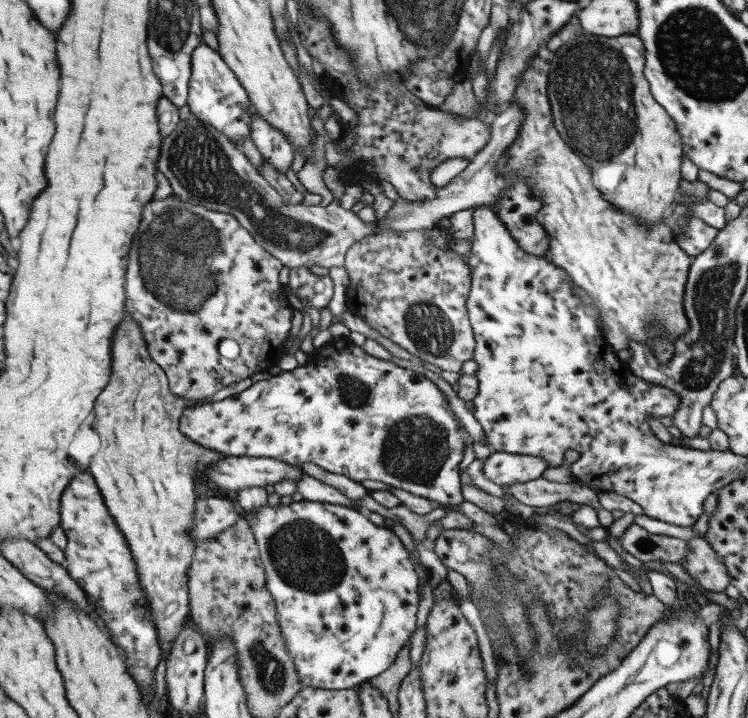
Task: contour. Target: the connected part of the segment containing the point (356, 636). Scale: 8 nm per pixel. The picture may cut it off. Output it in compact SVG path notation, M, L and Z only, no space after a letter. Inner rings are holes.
M302 500L300 502L292 502L288 506L260 506L257 510L250 513L244 513L242 518L248 520L248 524L252 526L252 532L256 538L258 548L260 550L260 560L265 570L266 588L272 594L278 610L278 624L280 624L280 632L284 636L286 648L290 658L294 660L294 666L298 670L298 676L303 687L312 687L316 689L350 689L356 688L358 683L367 681L378 674L382 674L387 668L392 666L398 651L402 646L411 640L416 627L416 612L418 612L418 581L410 553L404 547L400 538L394 533L391 525L380 526L372 523L368 517L362 515L360 511L352 510L350 507L326 504L322 502L309 502Z

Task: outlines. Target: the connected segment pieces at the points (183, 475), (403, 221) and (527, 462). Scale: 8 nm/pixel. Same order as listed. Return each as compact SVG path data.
M124 312L122 321L112 338L112 374L94 405L95 422L93 429L102 439L99 452L92 458L88 472L100 489L104 505L122 531L128 547L134 555L142 589L148 599L150 615L156 623L158 641L162 654L170 652L174 639L182 634L184 625L190 622L190 598L188 596L188 569L192 564L197 543L190 536L194 521L195 500L193 473L199 463L214 464L224 460L222 454L212 453L191 442L180 432L180 417L191 404L176 396L168 386L164 369L152 360L142 337L142 331L134 317Z
M509 104L508 108L506 108L501 113L497 114L496 119L491 124L491 135L490 135L490 142L484 145L484 148L476 153L476 157L468 159L466 157L460 158L449 158L445 160L442 164L438 164L432 172L430 172L430 181L434 183L438 187L436 190L436 198L430 201L424 202L412 202L402 199L396 189L390 182L386 182L386 180L380 180L379 185L381 186L384 195L393 200L394 204L392 208L388 211L388 214L384 220L375 220L373 222L364 223L356 213L352 212L351 210L346 210L342 208L340 205L340 200L344 195L345 191L345 183L346 178L344 176L344 172L337 170L333 167L328 167L324 170L324 183L326 187L330 189L333 200L330 203L323 203L320 205L302 205L300 203L290 203L290 201L286 201L276 189L257 171L256 167L250 163L250 160L242 153L241 148L236 146L236 144L232 143L222 131L215 129L212 125L201 121L198 117L194 115L190 115L186 120L181 120L178 123L178 126L174 132L170 133L165 139L163 139L161 144L161 151L160 151L160 158L157 162L157 170L164 173L164 176L168 178L168 182L172 187L174 195L178 197L178 199L182 199L182 201L186 201L193 205L200 205L203 207L208 208L208 210L213 210L219 213L226 213L231 214L232 216L238 219L238 222L242 225L242 227L246 228L248 232L250 232L251 236L254 238L254 241L258 243L262 248L266 249L274 258L278 258L283 266L288 266L288 268L300 268L300 266L308 267L310 269L311 266L322 266L322 268L332 268L332 267L344 267L348 272L348 278L350 280L350 285L348 285L348 292L347 292L347 308L350 309L353 314L357 314L357 316L361 316L362 320L370 326L370 328L374 328L380 336L384 336L384 338L388 338L388 340L392 340L394 344L398 344L400 348L404 348L412 354L414 357L421 358L422 360L426 360L426 362L430 362L430 364L434 364L434 366L438 366L443 371L452 371L461 373L462 371L462 364L466 362L466 360L472 360L474 358L474 350L475 350L475 340L474 340L474 333L472 332L472 327L469 321L468 311L467 311L467 298L471 288L471 270L469 263L464 261L463 255L456 253L455 251L446 251L446 249L440 249L436 243L431 242L429 240L430 229L435 228L438 222L444 218L449 217L452 213L464 210L464 209L472 209L474 207L478 207L479 205L487 205L489 208L494 206L494 202L498 200L498 194L502 192L502 181L500 180L500 174L496 173L494 166L496 166L496 162L498 162L498 158L502 156L502 152L506 148L508 148L514 139L516 139L516 135L518 135L518 131L520 131L520 125L522 125L522 119L524 119L524 114L522 114L522 110L517 105Z
M493 452L485 460L483 472L490 481L502 486L540 478L548 469L549 463L542 458Z

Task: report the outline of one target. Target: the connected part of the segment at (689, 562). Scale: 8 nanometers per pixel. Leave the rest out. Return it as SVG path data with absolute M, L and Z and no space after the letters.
M692 538L688 540L688 547L690 552L686 554L684 562L678 563L707 591L725 591L731 579L726 565L722 563L714 547L706 541L706 538Z

